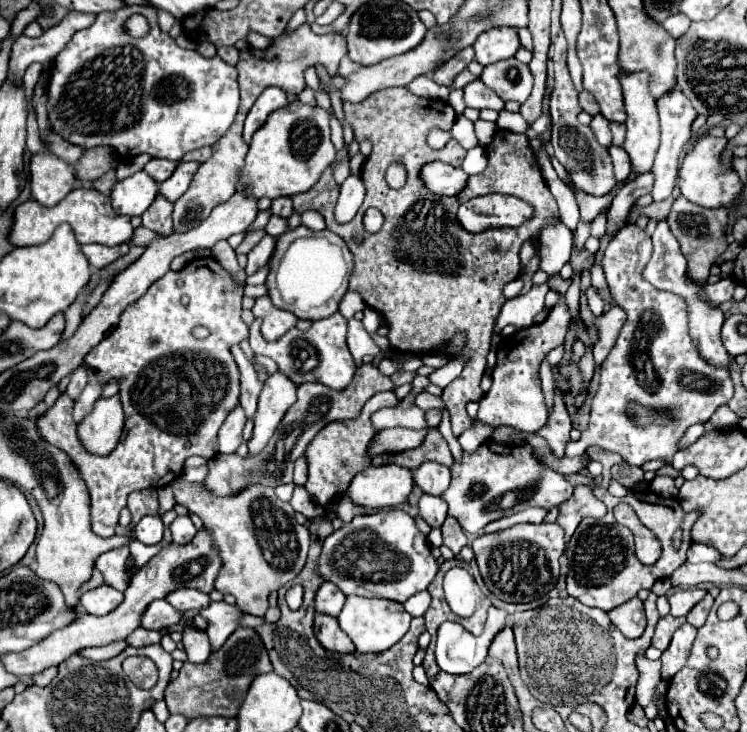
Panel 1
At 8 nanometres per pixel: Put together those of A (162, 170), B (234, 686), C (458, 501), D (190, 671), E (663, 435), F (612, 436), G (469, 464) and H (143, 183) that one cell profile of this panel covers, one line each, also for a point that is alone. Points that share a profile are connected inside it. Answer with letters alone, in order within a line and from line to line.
A
B D
C G
E F
H

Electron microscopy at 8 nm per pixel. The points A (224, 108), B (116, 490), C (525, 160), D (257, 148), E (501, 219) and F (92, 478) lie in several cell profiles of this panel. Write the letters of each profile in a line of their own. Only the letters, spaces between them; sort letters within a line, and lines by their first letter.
A
B F
C
D
E

